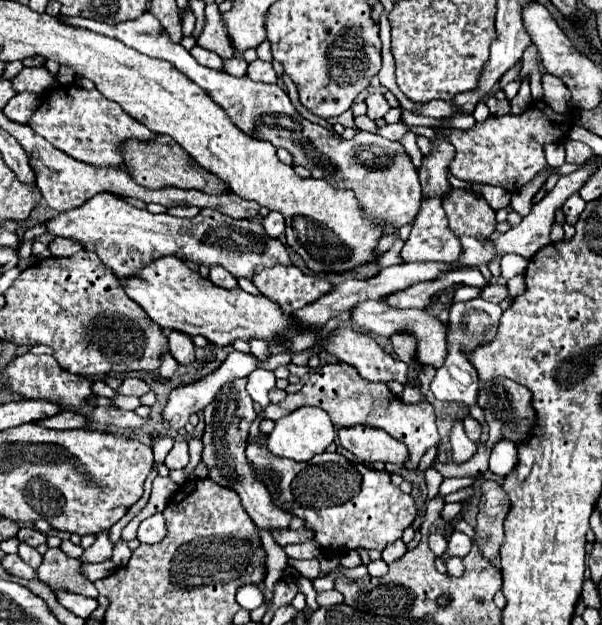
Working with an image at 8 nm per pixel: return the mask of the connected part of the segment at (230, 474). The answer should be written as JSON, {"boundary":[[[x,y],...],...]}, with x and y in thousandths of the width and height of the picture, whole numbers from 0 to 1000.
{"boundary":[[[395,605],[385,608],[379,614],[369,618],[369,624],[362,627],[359,640],[352,640],[342,653],[339,653],[339,675],[342,675],[342,688],[339,688],[339,723],[336,723],[336,736],[346,742],[349,758],[346,765],[355,768],[359,774],[375,774],[379,781],[389,781],[399,797],[402,797],[402,810],[409,813],[409,819],[415,822],[415,829],[422,832],[422,838],[435,848],[468,848],[482,842],[485,826],[468,819],[465,813],[458,813],[452,806],[449,787],[442,781],[442,774],[435,771],[435,765],[422,755],[419,742],[409,733],[409,710],[412,710],[412,688],[415,678],[425,672],[425,659],[419,653],[419,637],[409,627],[409,611],[412,605]]]}

